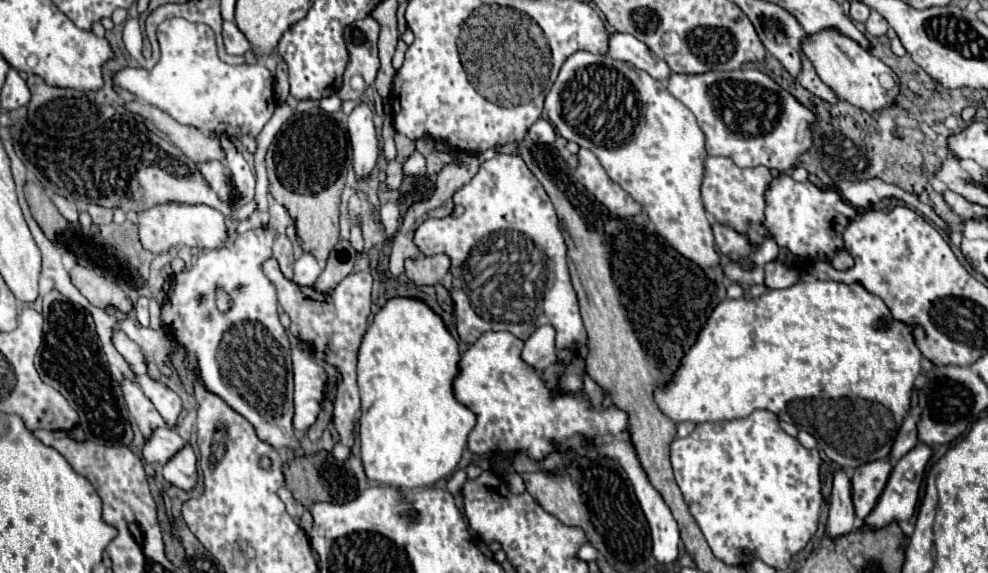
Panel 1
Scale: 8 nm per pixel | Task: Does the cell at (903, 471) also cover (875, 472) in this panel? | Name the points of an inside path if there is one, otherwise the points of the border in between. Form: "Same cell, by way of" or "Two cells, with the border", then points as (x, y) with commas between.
Two cells, with the border (862, 522), (871, 513), (883, 489), (885, 489), (889, 475), (891, 475), (893, 463)

